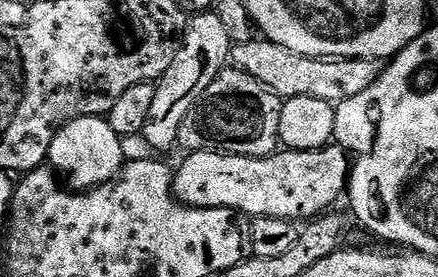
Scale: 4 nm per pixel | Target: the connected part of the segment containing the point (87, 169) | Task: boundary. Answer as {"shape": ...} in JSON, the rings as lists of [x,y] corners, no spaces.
{"shape":[[[84,116],[67,122],[67,126],[58,130],[55,142],[51,142],[48,163],[70,189],[88,190],[113,179],[121,171],[124,160],[121,137],[111,130],[108,119],[105,116]]]}

